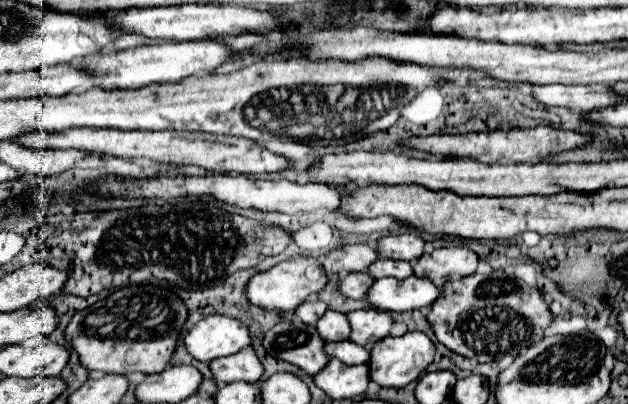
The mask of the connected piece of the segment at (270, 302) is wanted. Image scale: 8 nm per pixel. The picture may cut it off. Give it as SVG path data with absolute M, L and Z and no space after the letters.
M297 256L285 262L275 264L265 272L257 272L245 286L247 300L263 310L279 310L279 312L293 312L297 304L301 304L309 294L317 294L327 284L327 276L317 258Z

